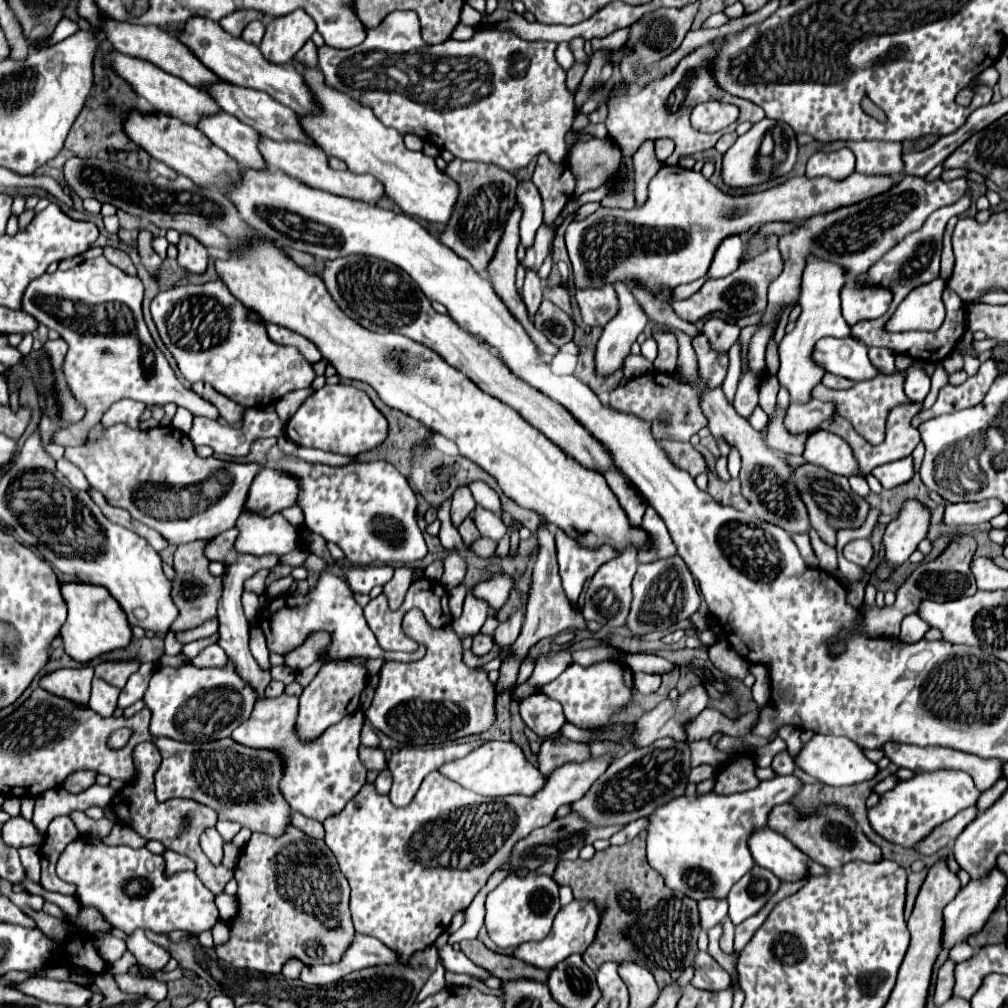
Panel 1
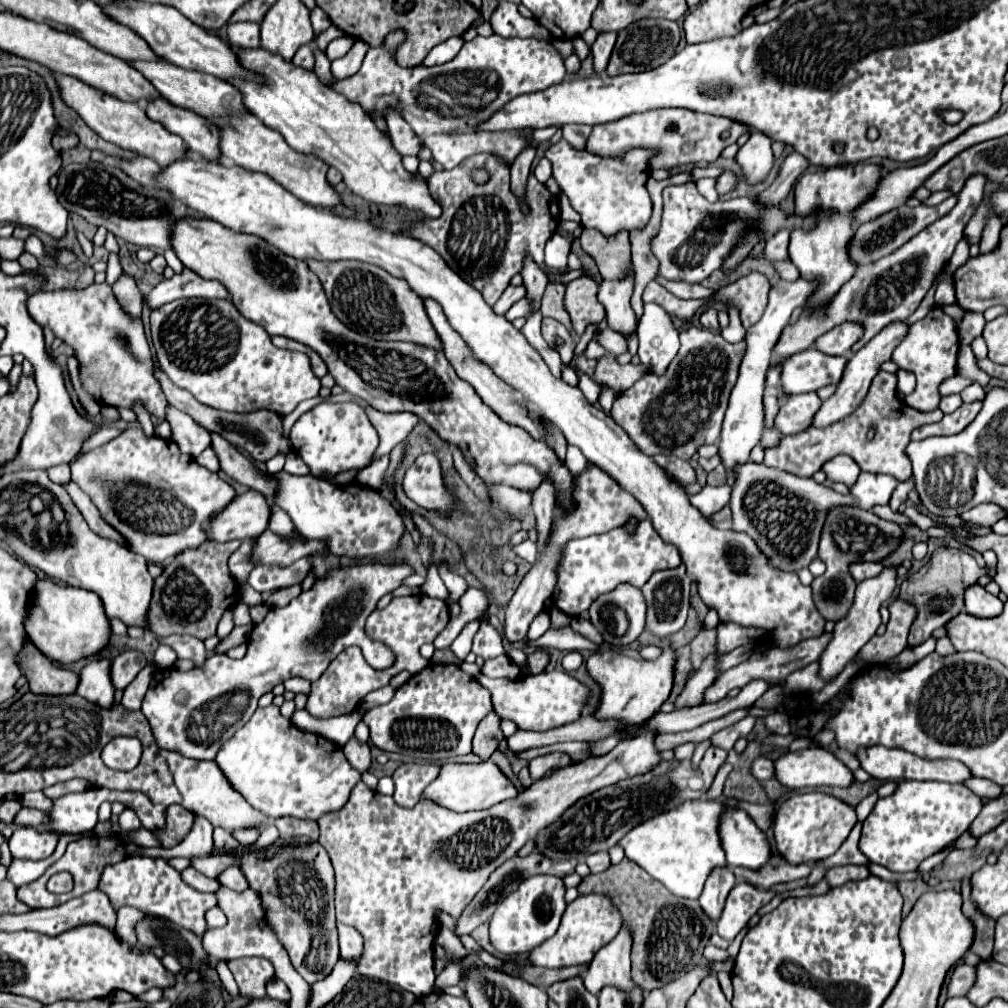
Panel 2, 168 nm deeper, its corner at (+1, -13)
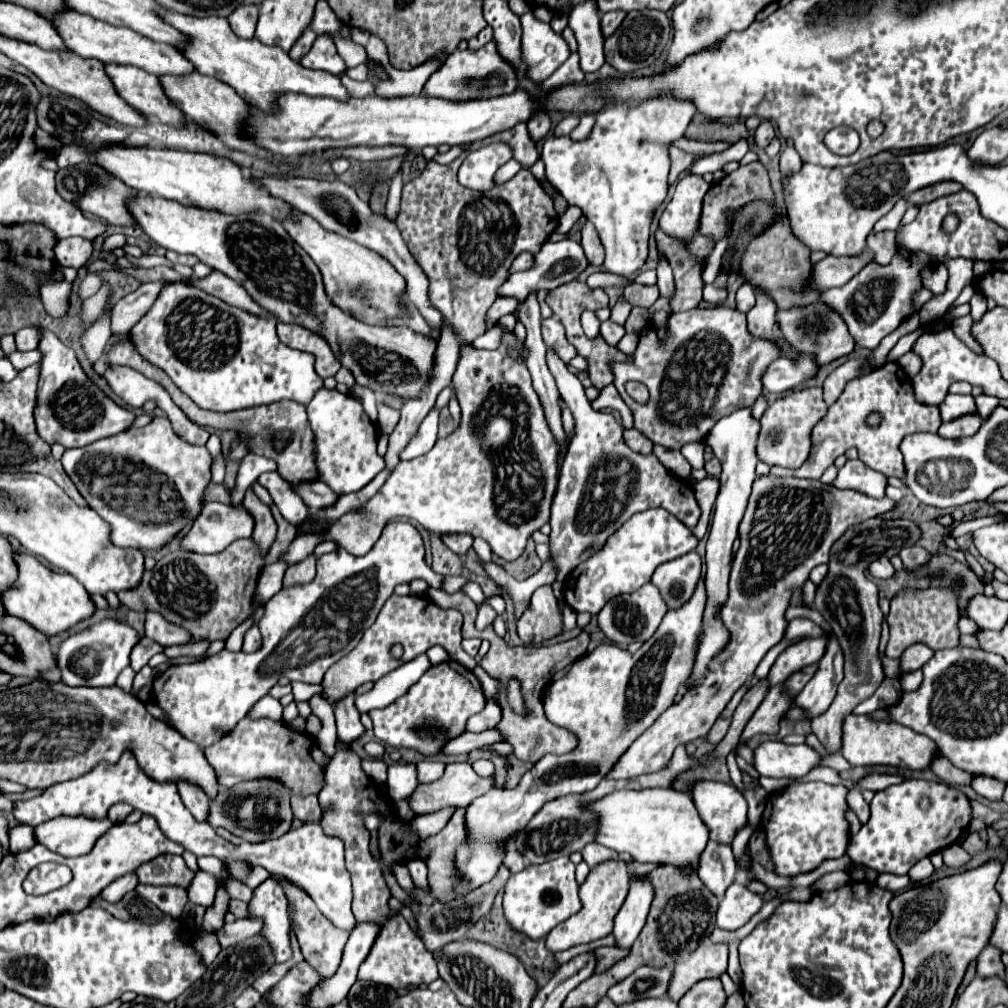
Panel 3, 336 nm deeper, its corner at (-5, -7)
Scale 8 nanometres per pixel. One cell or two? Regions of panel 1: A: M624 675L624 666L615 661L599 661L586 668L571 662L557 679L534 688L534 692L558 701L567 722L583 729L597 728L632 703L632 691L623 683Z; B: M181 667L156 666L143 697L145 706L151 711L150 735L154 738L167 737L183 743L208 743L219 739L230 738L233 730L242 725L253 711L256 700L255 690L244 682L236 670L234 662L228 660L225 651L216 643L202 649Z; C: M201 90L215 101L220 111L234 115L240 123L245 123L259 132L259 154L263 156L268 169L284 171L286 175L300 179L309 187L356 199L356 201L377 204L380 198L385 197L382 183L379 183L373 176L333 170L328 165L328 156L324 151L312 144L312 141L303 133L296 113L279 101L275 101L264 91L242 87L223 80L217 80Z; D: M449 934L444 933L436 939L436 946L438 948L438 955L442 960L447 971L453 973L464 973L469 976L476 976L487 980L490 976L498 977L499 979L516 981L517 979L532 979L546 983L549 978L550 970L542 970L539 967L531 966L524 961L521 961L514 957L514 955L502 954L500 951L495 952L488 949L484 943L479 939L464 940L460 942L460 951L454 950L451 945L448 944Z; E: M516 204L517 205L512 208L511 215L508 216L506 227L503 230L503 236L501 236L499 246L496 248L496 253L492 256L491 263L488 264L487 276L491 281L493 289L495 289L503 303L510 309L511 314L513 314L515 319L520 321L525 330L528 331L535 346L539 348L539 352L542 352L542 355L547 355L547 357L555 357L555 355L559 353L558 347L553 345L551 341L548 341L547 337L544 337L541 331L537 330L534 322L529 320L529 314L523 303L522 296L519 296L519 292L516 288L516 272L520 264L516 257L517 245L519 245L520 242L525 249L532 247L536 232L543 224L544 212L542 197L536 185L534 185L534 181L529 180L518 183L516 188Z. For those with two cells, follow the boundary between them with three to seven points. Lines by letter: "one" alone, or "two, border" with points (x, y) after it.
A: one
B: two, border (228, 660), (222, 666), (212, 667), (199, 667), (190, 662)
C: two, border (260, 136), (263, 135), (279, 140), (302, 140), (311, 144)
D: two, border (460, 951), (477, 965), (483, 967), (490, 975)
E: two, border (516, 205), (521, 211), (518, 221), (520, 241)

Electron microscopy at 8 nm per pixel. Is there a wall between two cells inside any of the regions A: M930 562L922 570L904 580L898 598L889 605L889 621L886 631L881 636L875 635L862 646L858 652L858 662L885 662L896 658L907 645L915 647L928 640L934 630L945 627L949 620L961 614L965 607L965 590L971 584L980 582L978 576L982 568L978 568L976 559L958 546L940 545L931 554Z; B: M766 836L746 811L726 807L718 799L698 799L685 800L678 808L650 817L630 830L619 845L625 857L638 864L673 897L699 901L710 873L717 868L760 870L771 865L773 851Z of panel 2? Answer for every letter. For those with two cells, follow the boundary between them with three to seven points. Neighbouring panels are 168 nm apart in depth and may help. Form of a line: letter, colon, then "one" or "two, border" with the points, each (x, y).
A: two, border (897, 598), (909, 602), (915, 608), (915, 616), (908, 630), (907, 644)
B: two, border (727, 807), (720, 818), (719, 832), (725, 860), (729, 866)

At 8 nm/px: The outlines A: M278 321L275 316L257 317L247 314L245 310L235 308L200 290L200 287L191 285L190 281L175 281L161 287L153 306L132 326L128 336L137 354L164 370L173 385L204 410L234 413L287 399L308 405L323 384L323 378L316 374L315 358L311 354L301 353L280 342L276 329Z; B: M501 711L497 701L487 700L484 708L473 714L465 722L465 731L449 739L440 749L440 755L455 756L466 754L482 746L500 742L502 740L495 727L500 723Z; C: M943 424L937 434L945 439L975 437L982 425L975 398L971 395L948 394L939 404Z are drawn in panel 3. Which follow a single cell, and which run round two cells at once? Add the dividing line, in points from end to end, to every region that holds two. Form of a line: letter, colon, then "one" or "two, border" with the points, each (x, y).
A: one
B: two, border (494, 729), (490, 728), (482, 732), (464, 731)
C: two, border (977, 412), (964, 414), (943, 423)

